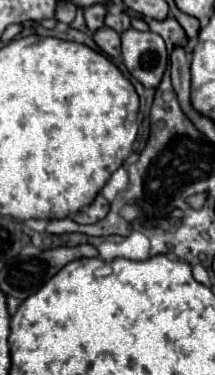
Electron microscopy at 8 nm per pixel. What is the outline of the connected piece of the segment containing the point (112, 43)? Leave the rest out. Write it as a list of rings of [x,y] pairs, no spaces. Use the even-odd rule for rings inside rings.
[[[99,28],[93,32],[93,40],[95,44],[105,52],[109,54],[111,58],[117,58],[121,54],[121,40],[119,40],[119,34],[113,32],[111,28]]]

